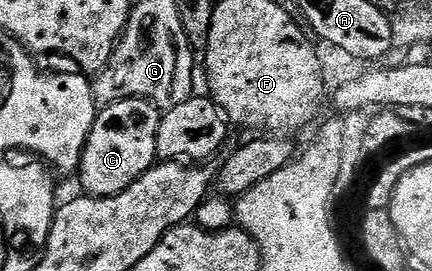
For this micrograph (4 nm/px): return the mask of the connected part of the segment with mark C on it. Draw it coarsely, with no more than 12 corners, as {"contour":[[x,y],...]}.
{"contour":[[118,100],[94,119],[76,179],[115,196],[158,160],[162,112]]}

